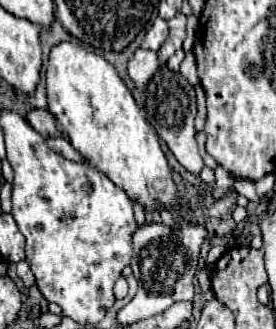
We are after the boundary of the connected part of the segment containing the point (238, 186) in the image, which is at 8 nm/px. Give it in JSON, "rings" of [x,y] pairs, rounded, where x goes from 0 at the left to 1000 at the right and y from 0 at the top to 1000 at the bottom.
{"rings":[[[851,541],[844,571],[859,578],[859,590],[888,596],[895,608],[906,608],[909,614],[942,614],[917,547],[895,547],[895,541]]]}

